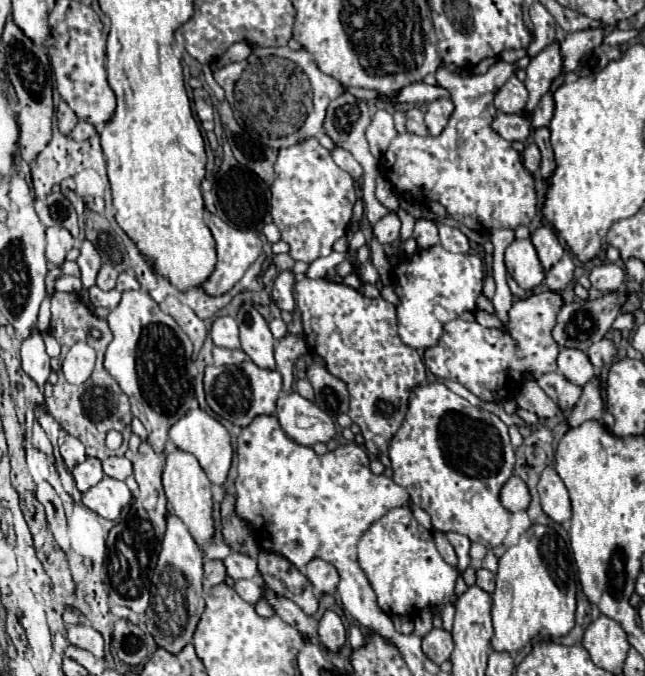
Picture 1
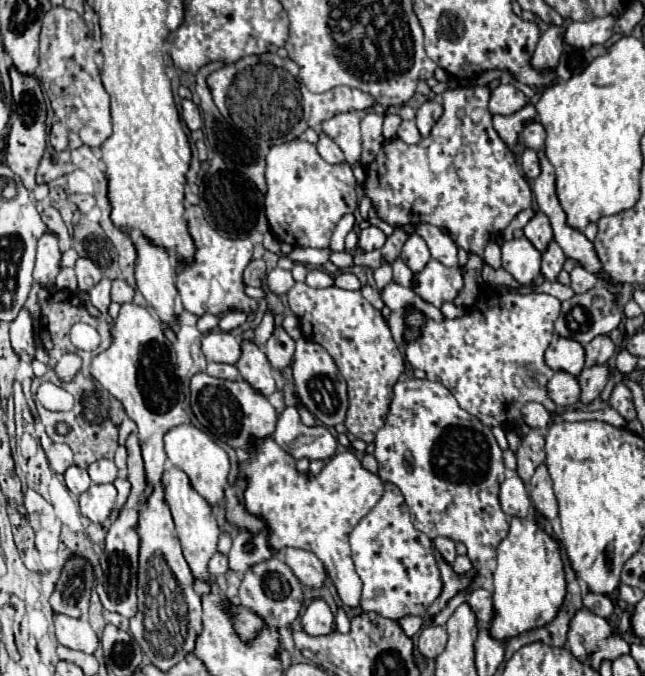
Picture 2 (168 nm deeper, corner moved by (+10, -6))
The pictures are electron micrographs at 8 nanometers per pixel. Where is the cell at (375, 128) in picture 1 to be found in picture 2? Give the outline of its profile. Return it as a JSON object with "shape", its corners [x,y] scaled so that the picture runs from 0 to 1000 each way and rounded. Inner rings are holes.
{"shape":[[[572,164],[563,179],[560,179],[560,200],[563,200],[563,226],[560,226],[560,241],[572,244],[581,229],[588,226],[594,214],[594,200],[591,200],[591,185],[594,185],[594,170],[584,170]]]}

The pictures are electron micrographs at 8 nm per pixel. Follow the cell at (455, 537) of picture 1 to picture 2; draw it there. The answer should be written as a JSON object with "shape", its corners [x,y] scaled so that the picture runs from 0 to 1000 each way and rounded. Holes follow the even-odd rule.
{"shape":[[[678,794],[678,797],[671,797],[671,806],[674,806],[674,812],[681,815],[681,821],[684,821],[696,836],[705,830],[709,818],[705,818],[705,803],[702,803],[699,797]]]}

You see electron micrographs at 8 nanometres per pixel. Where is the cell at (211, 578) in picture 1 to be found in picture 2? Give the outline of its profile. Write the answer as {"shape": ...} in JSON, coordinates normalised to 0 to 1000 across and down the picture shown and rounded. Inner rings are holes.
{"shape":[[[333,818],[333,821],[327,824],[327,830],[324,830],[324,845],[327,845],[327,851],[330,851],[330,854],[346,851],[352,842],[355,842],[355,836],[352,836],[352,821]]]}

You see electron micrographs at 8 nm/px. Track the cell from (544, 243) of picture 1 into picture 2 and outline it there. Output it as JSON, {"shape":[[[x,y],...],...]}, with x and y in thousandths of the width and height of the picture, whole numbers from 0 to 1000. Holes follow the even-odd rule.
{"shape":[[[833,312],[829,321],[814,333],[814,351],[836,368],[836,371],[845,371],[851,357],[857,354],[857,339],[854,339],[854,330],[851,330],[851,321],[845,321],[845,315]]]}

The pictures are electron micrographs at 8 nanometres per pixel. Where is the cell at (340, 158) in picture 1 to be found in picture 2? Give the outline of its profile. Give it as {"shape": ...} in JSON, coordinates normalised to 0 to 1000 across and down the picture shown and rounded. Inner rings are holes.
{"shape":[[[501,194],[495,197],[495,209],[491,209],[491,223],[495,229],[507,238],[507,241],[532,241],[532,226],[529,220],[519,214],[519,209],[513,203],[507,203]]]}

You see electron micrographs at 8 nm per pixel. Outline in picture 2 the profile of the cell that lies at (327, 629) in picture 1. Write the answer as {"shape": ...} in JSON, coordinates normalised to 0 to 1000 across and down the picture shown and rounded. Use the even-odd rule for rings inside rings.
{"shape":[[[485,886],[467,913],[467,925],[479,939],[507,939],[516,930],[516,904],[501,886]]]}

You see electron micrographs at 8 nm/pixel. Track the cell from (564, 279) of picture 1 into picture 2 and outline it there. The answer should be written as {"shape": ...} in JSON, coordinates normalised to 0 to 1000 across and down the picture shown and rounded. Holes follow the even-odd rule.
{"shape":[[[854,357],[854,359],[851,359],[851,365],[848,365],[848,371],[842,374],[839,404],[842,404],[848,413],[860,416],[860,413],[864,413],[864,407],[867,407],[867,401],[873,398],[876,383],[879,383],[879,380],[876,380],[876,374],[870,371],[870,365],[867,365],[860,357]]]}

